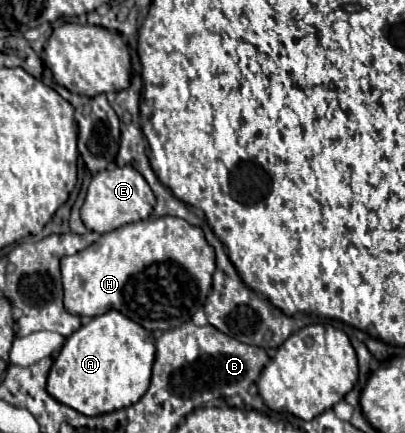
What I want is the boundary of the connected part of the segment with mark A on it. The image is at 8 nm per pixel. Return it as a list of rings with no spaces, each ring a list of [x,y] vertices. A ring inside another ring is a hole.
[[[117,310],[91,318],[87,326],[73,332],[47,378],[47,392],[61,404],[85,414],[99,416],[135,404],[149,388],[155,362],[155,344],[147,330]]]

